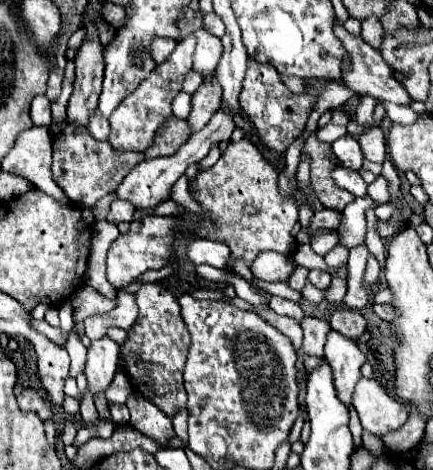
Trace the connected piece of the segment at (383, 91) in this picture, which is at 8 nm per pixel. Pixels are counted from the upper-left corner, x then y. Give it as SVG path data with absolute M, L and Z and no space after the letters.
M335 19L335 35L337 39L341 41L341 45L345 47L347 51L347 57L343 59L343 81L345 85L359 93L359 95L371 95L375 99L389 99L393 103L399 103L399 105L407 105L409 103L409 95L405 93L405 89L397 83L397 79L393 79L393 71L389 69L389 65L385 65L381 53L377 49L373 49L369 43L365 43L361 39L361 35L353 35L349 33L341 21Z

